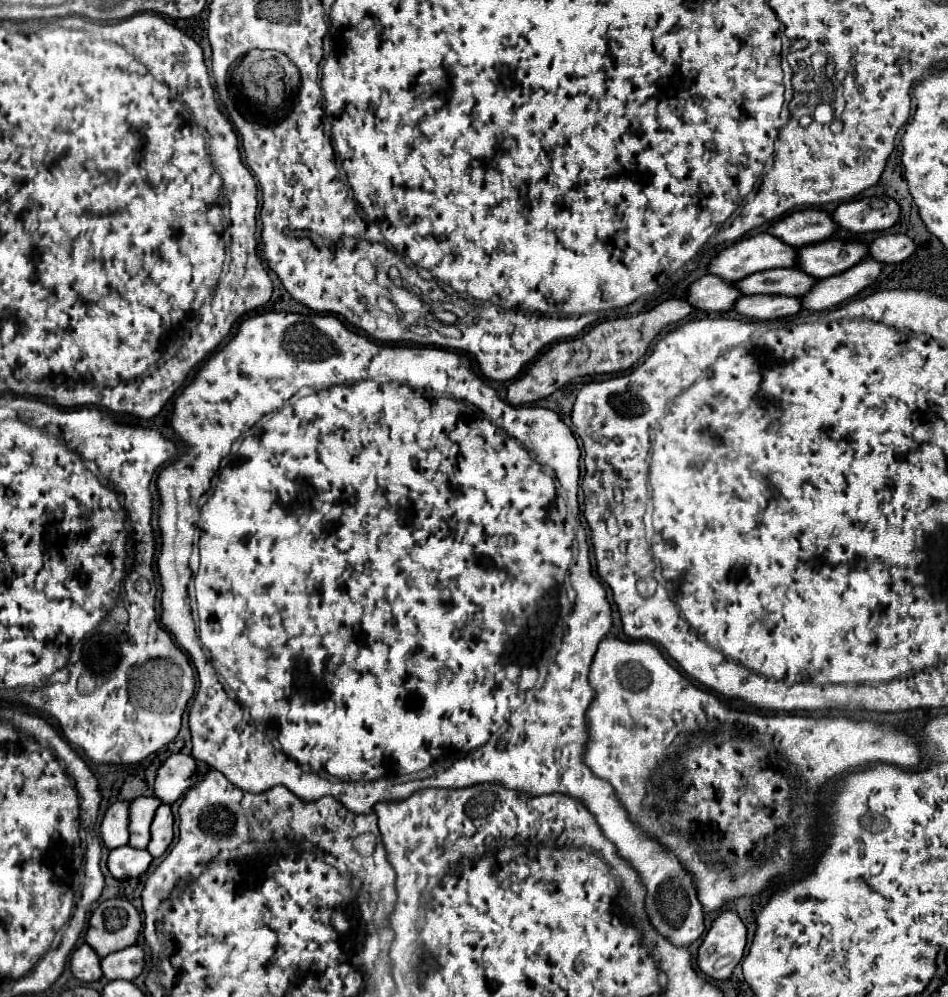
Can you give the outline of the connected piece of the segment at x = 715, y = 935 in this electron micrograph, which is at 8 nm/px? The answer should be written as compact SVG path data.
M735 910L719 912L697 950L699 968L715 980L729 978L733 968L743 958L745 940L747 930L739 914Z

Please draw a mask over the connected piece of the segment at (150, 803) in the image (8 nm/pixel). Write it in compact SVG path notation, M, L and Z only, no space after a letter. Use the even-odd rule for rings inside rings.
M137 798L131 802L131 838L129 838L129 846L137 846L137 848L147 848L149 844L149 826L153 822L155 810L159 808L159 798Z

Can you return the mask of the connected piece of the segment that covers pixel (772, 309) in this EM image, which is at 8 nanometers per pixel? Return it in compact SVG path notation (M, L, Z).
M757 294L757 296L739 298L735 310L753 320L775 320L775 318L795 316L797 312L803 310L803 302L797 296Z

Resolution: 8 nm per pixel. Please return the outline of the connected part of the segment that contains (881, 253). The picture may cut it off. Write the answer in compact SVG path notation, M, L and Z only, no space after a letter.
M887 234L879 236L875 242L871 242L871 258L887 264L897 264L907 260L917 250L913 238L907 234Z

